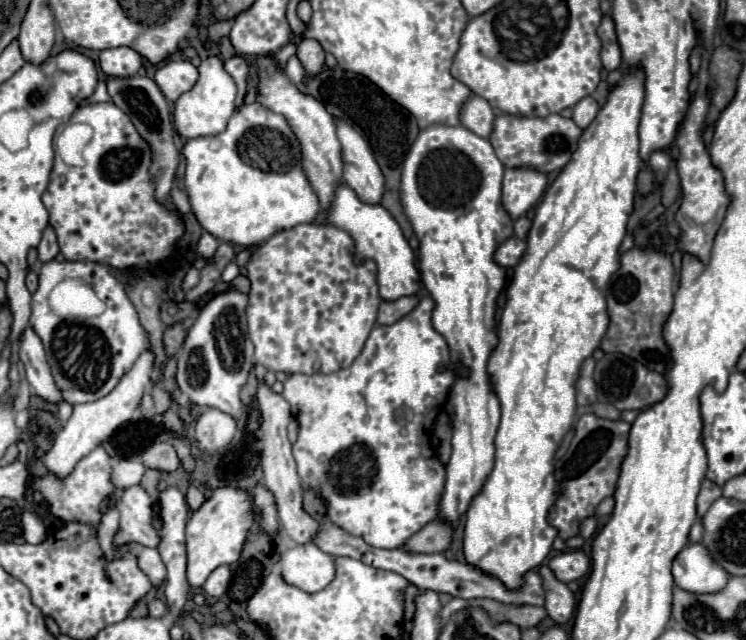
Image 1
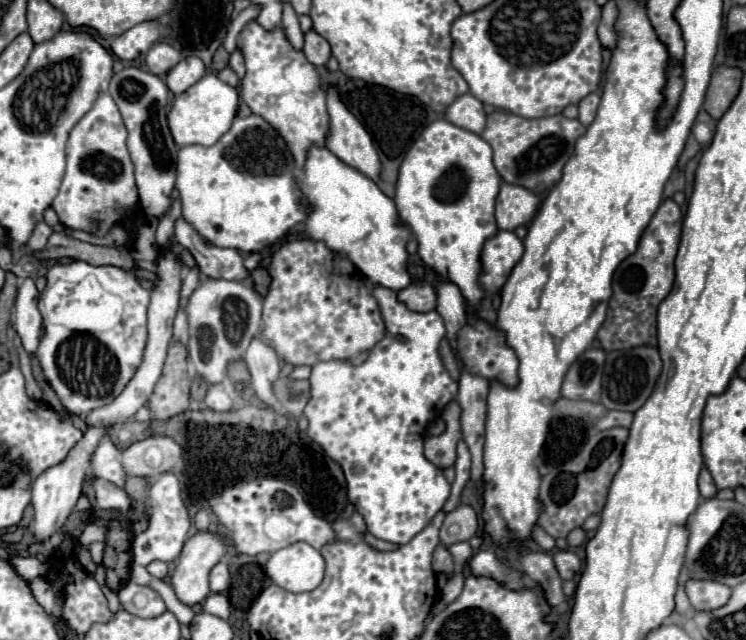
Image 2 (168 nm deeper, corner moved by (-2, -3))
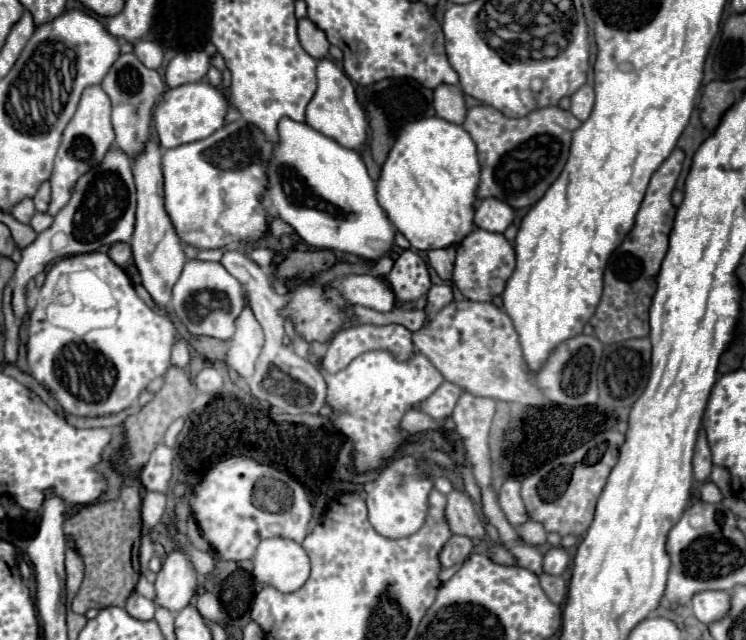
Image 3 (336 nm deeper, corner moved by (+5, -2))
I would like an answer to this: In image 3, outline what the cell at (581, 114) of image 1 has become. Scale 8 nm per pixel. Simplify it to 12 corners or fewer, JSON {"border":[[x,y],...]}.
{"border":[[584,84],[572,94],[570,112],[580,122],[594,106],[594,90]]}

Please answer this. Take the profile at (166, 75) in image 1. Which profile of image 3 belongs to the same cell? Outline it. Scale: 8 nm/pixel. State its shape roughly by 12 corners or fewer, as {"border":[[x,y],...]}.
{"border":[[200,52],[176,54],[164,76],[170,88],[202,80],[216,53]]}

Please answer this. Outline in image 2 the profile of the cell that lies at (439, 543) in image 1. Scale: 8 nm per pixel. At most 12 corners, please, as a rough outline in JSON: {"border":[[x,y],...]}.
{"border":[[473,507],[445,515],[441,543],[469,541],[479,529]]}

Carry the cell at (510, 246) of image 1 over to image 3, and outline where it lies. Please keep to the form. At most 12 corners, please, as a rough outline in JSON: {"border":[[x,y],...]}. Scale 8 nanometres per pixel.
{"border":[[476,228],[454,264],[468,298],[502,294],[516,264],[504,234]]}

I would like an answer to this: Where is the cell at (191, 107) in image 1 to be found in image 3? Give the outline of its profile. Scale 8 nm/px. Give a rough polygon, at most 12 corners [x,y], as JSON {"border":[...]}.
{"border":[[208,82],[164,92],[154,110],[160,148],[224,126],[228,100]]}

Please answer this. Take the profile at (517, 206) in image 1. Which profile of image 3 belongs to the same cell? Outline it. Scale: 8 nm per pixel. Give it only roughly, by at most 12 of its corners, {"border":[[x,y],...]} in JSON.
{"border":[[484,198],[474,224],[488,232],[504,232],[516,210],[504,200]]}

